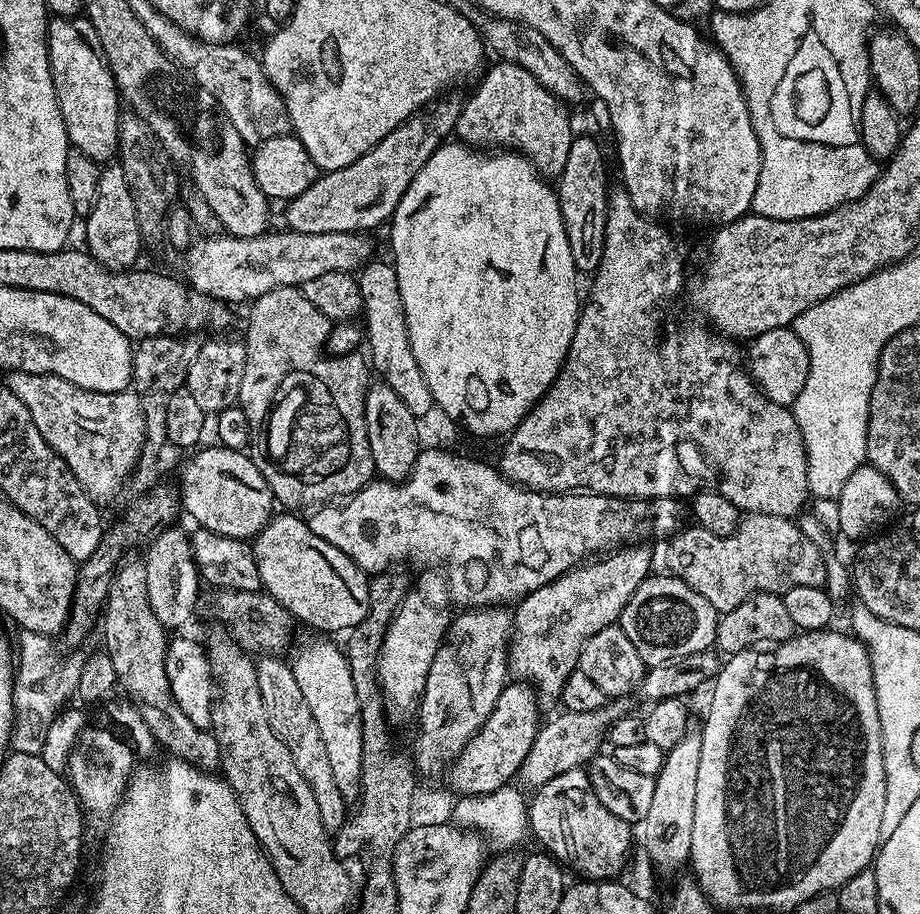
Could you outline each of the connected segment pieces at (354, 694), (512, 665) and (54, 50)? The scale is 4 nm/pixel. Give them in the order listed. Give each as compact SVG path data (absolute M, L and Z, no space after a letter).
M316 638L308 640L296 652L296 657L291 657L292 673L298 678L298 686L306 698L306 706L310 706L310 714L314 714L314 722L318 726L318 735L326 746L326 755L334 773L334 782L338 790L342 790L342 798L349 802L355 801L360 794L360 779L362 778L362 710L358 690L354 690L354 678L350 674L347 655L336 644L331 644L331 639Z
M644 542L617 547L591 562L571 568L554 582L534 590L515 605L512 635L508 645L508 670L517 681L531 684L535 688L541 705L555 705L559 701L562 686L566 686L566 678L570 678L570 674L580 667L580 655L586 642L594 638L598 630L611 628L619 621L626 602L634 598L634 590L638 590L638 586L642 586L642 582L648 579L653 571L652 552L640 543Z
M52 16L48 21L48 61L69 145L82 150L82 154L91 160L111 161L120 146L118 122L122 101L108 61L97 45L92 23L87 18Z

